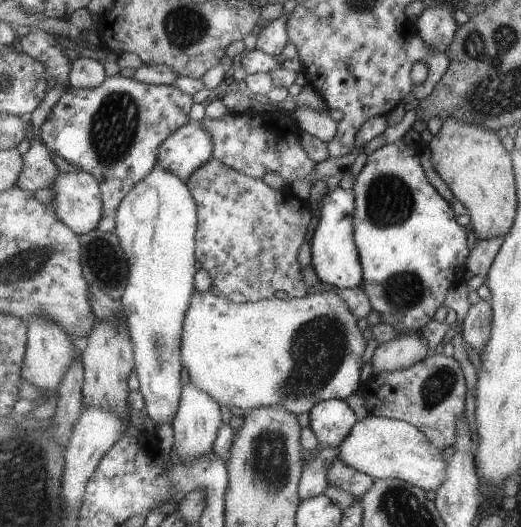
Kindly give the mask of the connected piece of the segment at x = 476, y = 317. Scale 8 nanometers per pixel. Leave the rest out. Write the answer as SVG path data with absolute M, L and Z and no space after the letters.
M481 300L480 303L470 308L465 318L465 328L463 329L465 341L478 350L480 357L484 353L486 343L492 337L492 325L494 324L493 303Z

